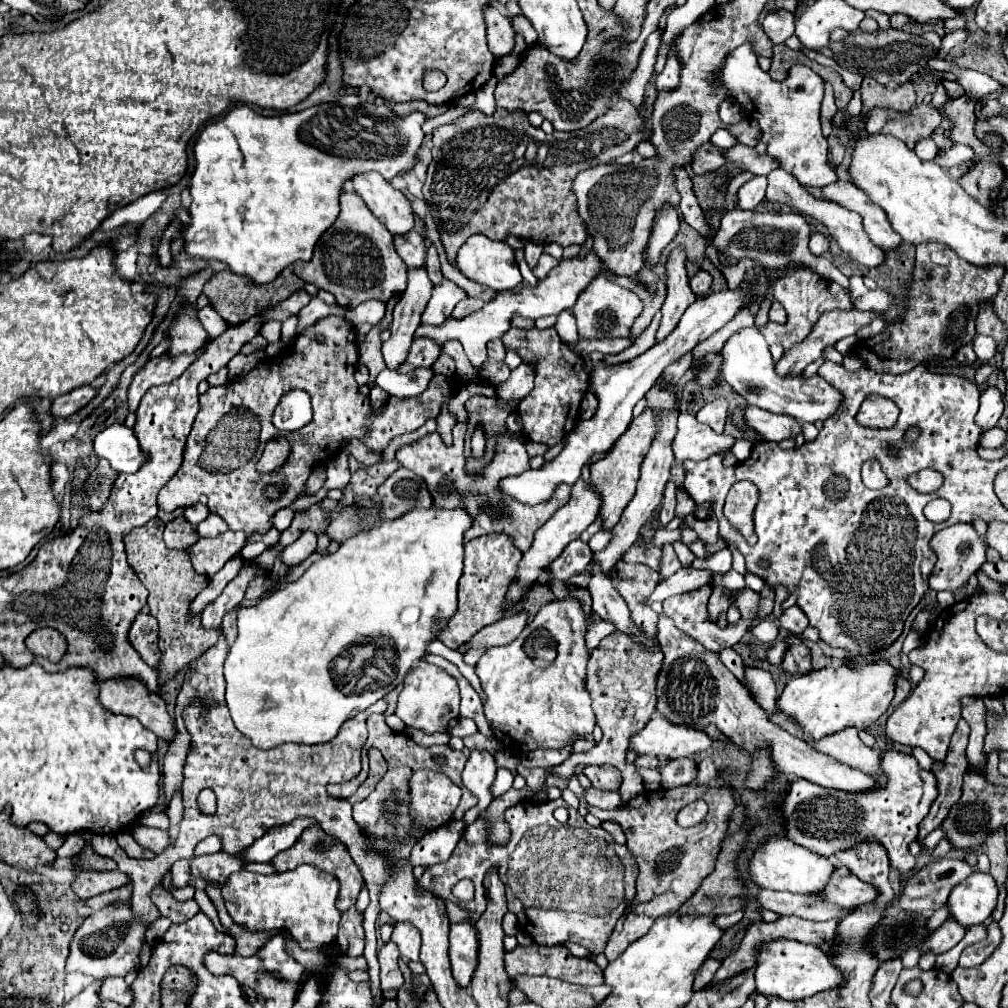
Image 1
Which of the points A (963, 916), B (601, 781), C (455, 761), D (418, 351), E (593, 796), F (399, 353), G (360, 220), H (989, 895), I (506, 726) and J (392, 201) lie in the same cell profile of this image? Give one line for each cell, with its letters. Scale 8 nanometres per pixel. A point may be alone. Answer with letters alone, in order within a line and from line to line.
A H
B
C
D
E
F
G
I
J

